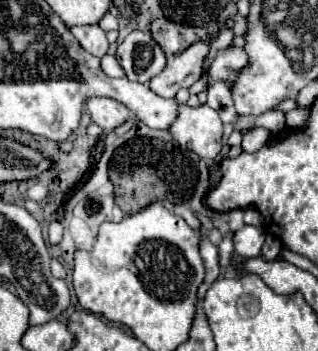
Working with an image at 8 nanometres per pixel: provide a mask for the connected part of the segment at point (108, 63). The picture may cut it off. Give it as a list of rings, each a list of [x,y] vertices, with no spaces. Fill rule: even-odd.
[[[110,54],[102,56],[102,58],[100,58],[100,64],[102,64],[102,72],[106,72],[108,76],[112,76],[112,78],[122,78],[122,76],[124,76],[124,72],[122,72],[122,68],[118,66],[118,62],[116,62],[114,56],[110,56]]]

